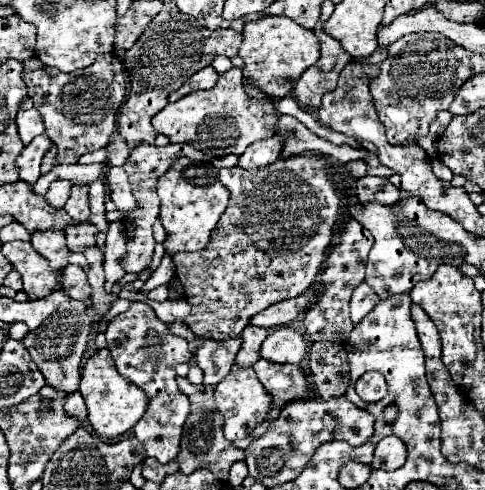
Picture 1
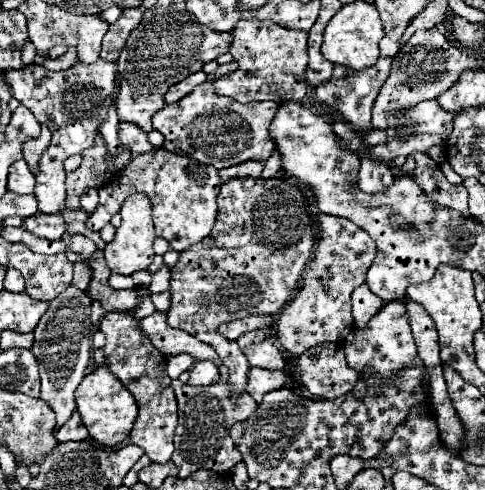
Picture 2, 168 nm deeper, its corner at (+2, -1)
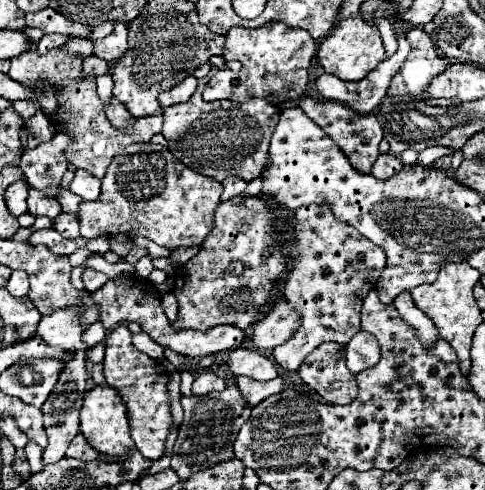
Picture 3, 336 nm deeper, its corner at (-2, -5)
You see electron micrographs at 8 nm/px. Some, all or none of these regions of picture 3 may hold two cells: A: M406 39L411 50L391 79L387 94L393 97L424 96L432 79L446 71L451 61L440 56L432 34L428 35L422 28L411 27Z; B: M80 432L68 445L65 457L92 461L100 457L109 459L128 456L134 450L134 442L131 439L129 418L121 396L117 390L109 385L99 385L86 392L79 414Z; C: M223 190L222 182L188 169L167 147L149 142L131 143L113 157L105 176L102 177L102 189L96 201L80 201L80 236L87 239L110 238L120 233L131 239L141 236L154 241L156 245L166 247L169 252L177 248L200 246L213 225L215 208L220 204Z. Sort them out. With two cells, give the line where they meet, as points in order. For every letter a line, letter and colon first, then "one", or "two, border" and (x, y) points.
A: one
B: two, border (80, 432), (86, 442), (102, 455)
C: one

